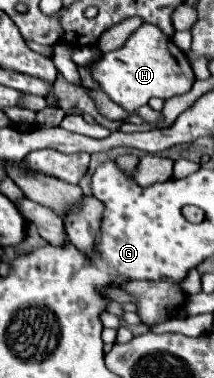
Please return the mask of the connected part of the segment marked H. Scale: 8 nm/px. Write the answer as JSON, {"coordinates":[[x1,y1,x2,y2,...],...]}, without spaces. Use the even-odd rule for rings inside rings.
{"coordinates":[[143,24,123,46,123,74,121,60,117,54,107,54,107,64,91,64,89,72,93,80,99,84,101,92,105,92,115,104,119,104,127,112,137,112,149,98,173,98,175,94,187,94,195,82,195,74,187,56,173,44,169,36,165,36,159,28,151,24],[109,72,109,74,105,74]]}

